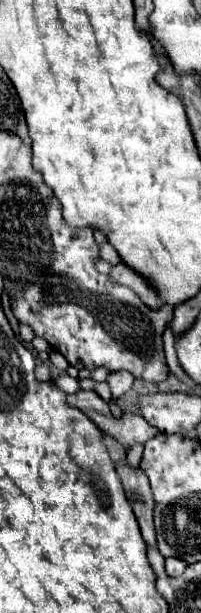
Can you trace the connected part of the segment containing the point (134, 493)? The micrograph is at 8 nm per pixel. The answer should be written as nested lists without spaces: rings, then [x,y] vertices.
[[[116,464],[116,470],[122,478],[126,498],[130,500],[130,506],[136,514],[136,520],[140,524],[140,532],[142,532],[146,546],[156,546],[154,522],[152,522],[154,498],[152,498],[152,490],[148,486],[148,478],[138,468],[132,468],[128,464]]]

